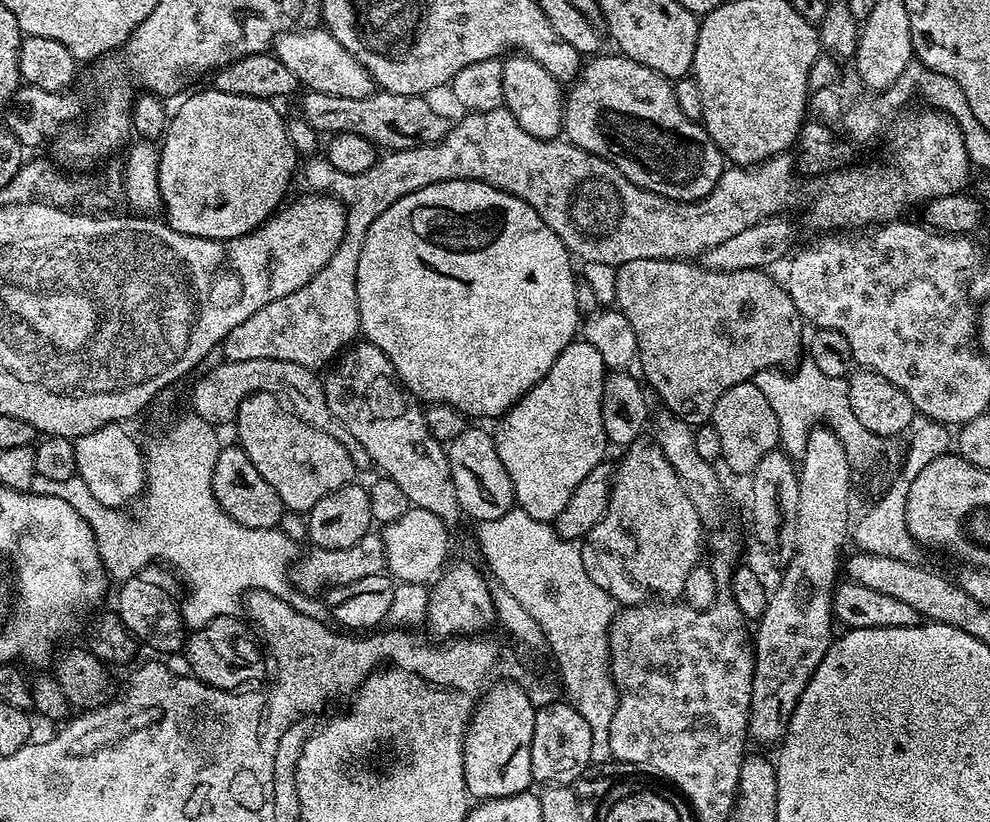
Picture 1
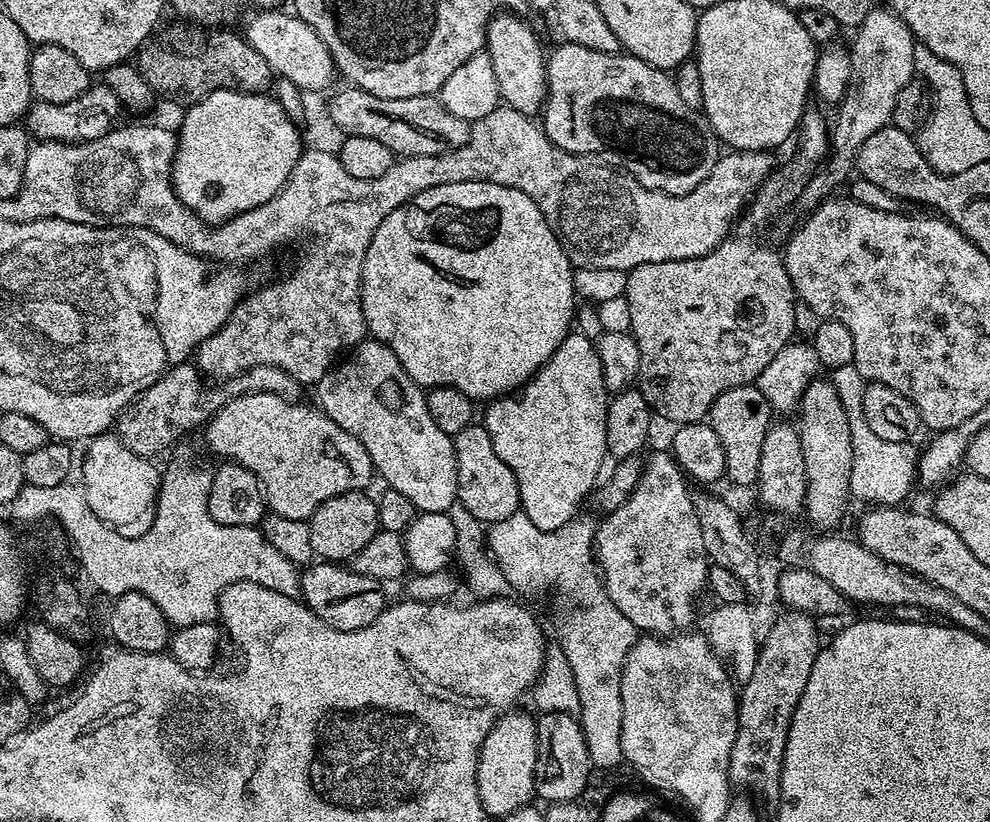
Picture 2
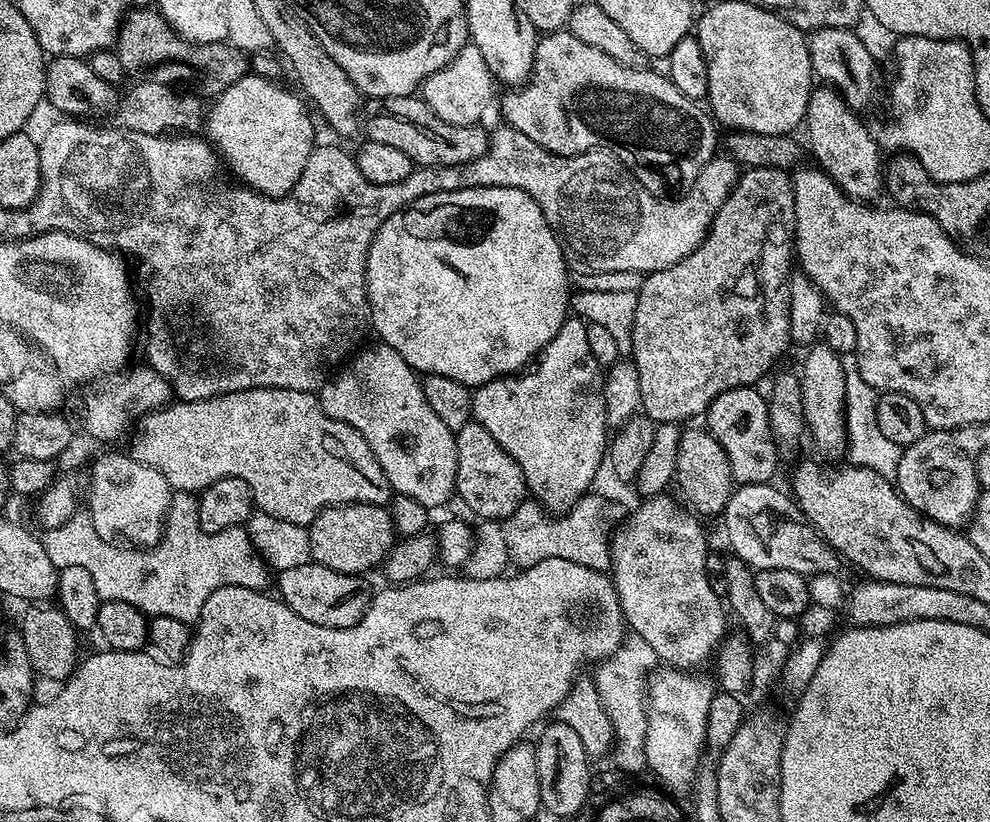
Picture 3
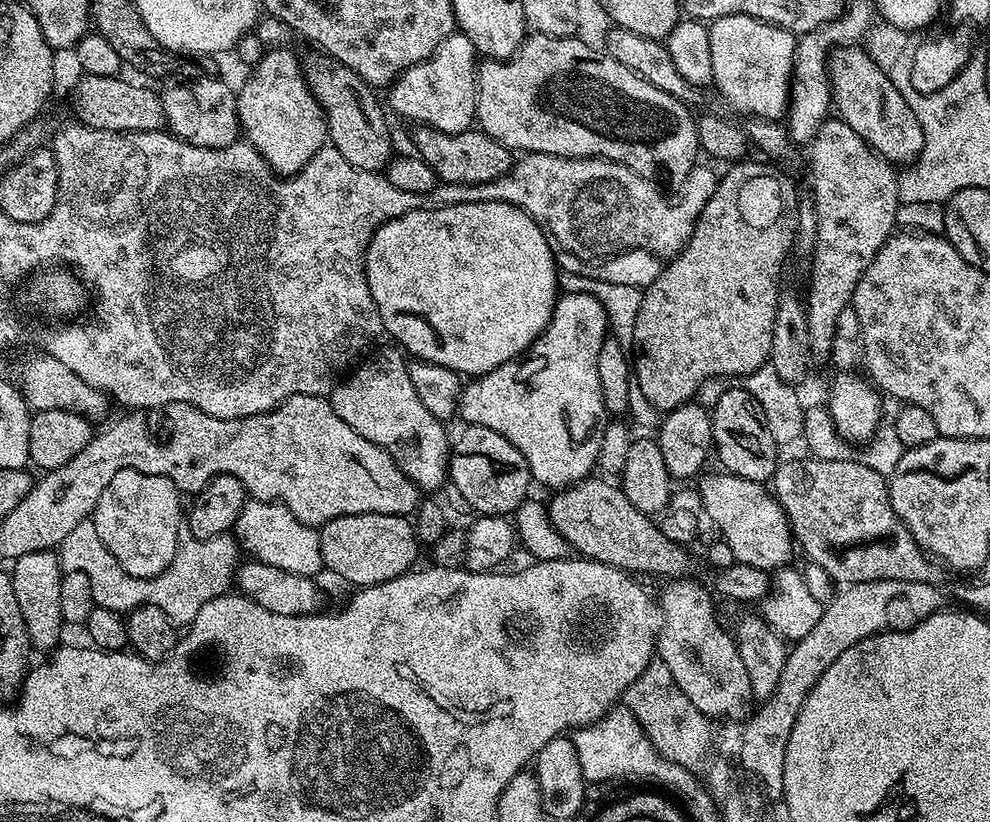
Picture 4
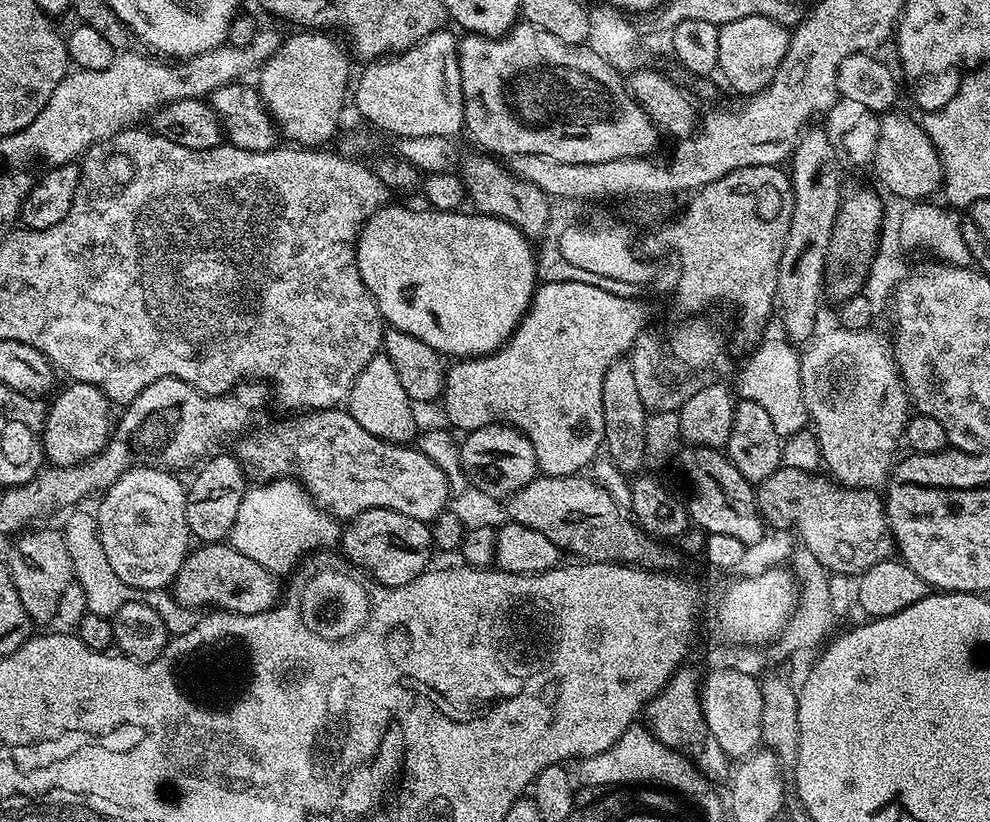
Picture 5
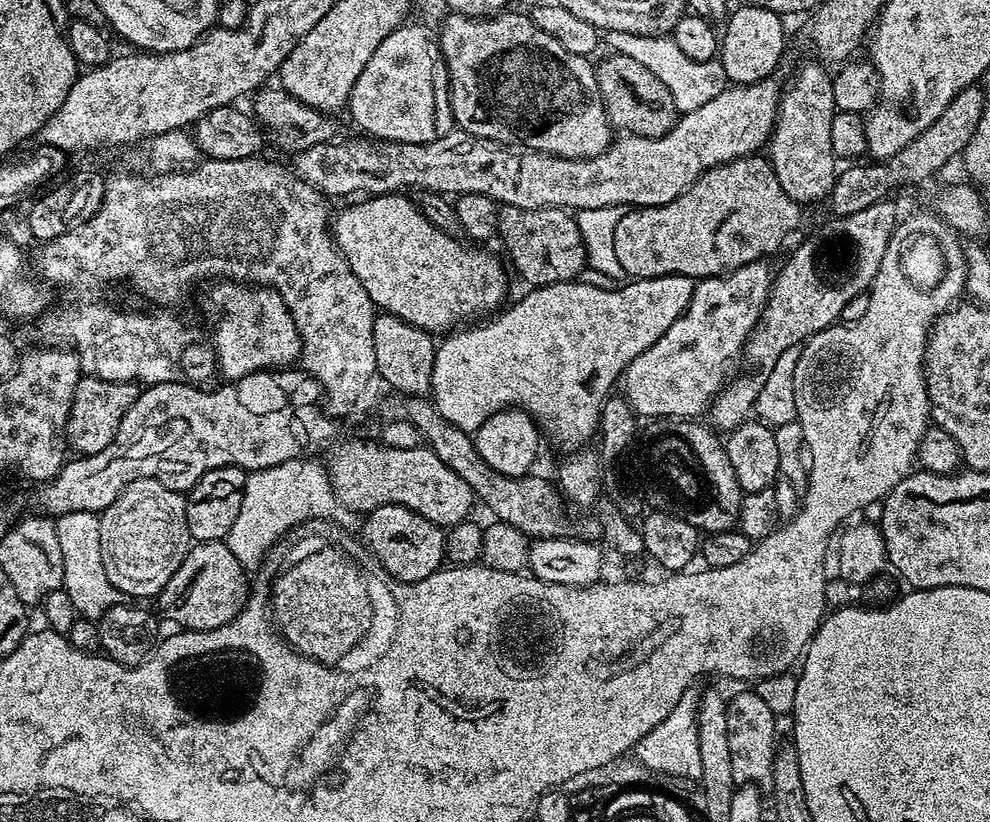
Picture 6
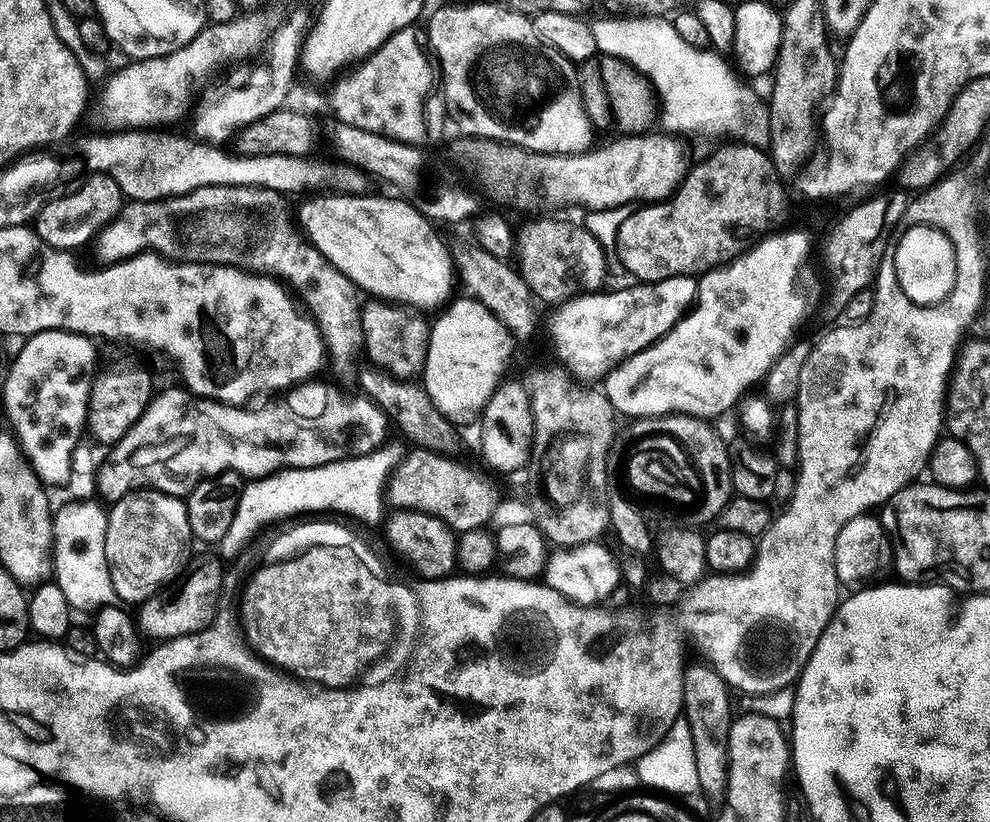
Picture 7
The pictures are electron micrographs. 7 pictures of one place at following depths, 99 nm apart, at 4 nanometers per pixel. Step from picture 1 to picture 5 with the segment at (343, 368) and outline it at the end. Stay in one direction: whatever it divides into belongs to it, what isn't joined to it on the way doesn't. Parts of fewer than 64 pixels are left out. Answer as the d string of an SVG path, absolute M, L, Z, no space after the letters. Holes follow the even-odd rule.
M383 354L370 358L358 374L354 386L346 401L346 410L362 426L362 430L370 430L383 440L391 440L393 444L408 444L415 441L418 435L416 428L416 412L413 400L406 394L402 381L398 378L398 370L394 370L394 362Z

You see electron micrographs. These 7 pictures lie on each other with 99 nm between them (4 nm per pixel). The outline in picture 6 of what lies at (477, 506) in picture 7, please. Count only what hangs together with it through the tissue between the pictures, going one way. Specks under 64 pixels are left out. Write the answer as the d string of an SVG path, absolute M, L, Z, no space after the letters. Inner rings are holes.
M342 440L333 443L327 449L326 471L328 481L332 483L332 493L342 506L348 508L349 513L367 514L378 506L397 504L414 510L414 514L422 514L422 518L440 525L445 530L462 523L473 515L474 497L470 486L466 486L466 482L462 482L462 478L458 478L458 474L454 474L454 470L446 466L446 462L442 462L442 458L438 458L438 454L434 454L431 448L419 446L412 449L396 449L376 440L375 442L372 440Z

